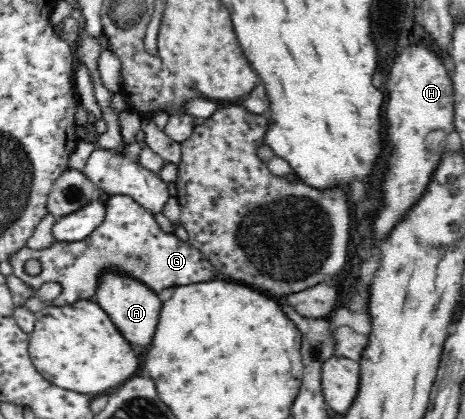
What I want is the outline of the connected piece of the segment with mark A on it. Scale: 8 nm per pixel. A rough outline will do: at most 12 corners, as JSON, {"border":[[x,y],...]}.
{"border":[[108,272],[94,301],[132,347],[149,347],[158,294]]}

